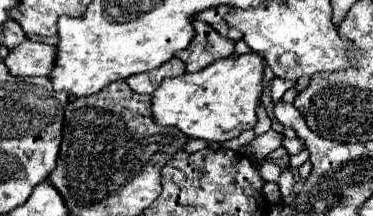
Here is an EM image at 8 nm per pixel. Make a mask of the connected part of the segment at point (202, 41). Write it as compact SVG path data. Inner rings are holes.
M195 20L193 28L197 28L197 36L193 36L193 44L185 48L185 52L177 52L177 58L185 64L187 72L203 70L219 58L227 58L235 50L235 42L217 34L209 24Z

